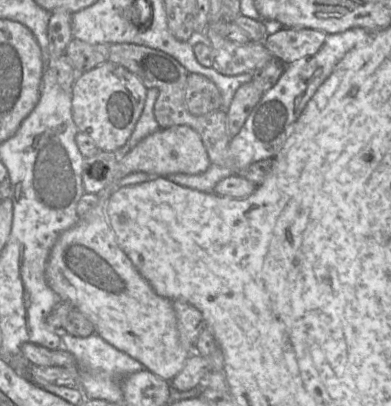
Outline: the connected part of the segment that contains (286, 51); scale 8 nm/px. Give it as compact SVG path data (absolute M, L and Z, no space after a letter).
M272 28L263 43L273 57L286 65L316 54L326 35L311 28Z

